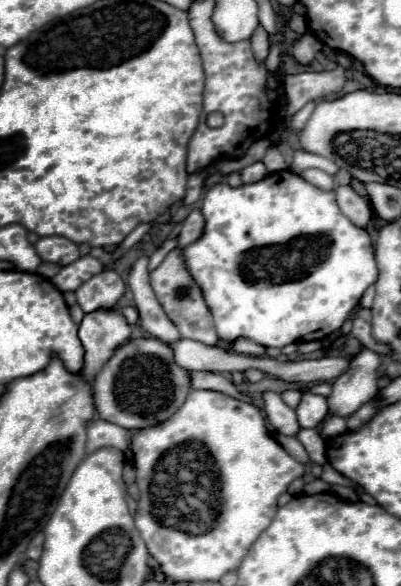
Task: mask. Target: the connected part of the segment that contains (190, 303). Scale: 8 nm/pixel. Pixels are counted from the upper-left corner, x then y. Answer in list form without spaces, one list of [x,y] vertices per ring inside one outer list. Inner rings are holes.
[[[179,247],[173,249],[155,271],[151,271],[151,287],[153,287],[155,295],[157,295],[157,301],[161,303],[163,311],[173,321],[173,325],[177,327],[177,331],[181,333],[181,337],[199,341],[203,345],[217,345],[219,337],[215,333],[213,315],[211,315],[209,307],[203,301],[201,289],[197,287],[197,283],[189,275],[189,271],[185,267],[185,259],[183,259]]]

